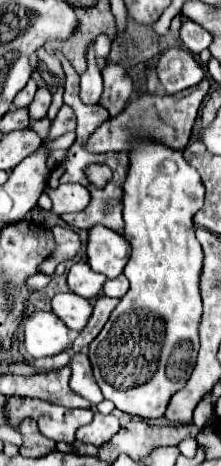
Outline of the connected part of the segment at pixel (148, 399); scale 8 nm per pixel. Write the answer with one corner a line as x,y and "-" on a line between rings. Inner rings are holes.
142,142
138,144
132,152
130,152
130,170
128,170
128,178
124,182
124,238
132,244
132,256
124,268
124,276
130,280
130,290
126,292
124,298
120,298
118,306
114,308
114,312
110,314
106,326
102,328
102,332
94,338
94,342
90,344
90,362
94,368
94,378
104,394
106,400
112,400
116,404
118,410
124,410
128,414
136,414
142,418
162,418
166,412
166,406
170,402
170,398
176,394
176,390
184,388
188,382
188,376
192,374
194,366
196,366
196,354
200,348
198,342
198,324
202,318
202,300
200,300
200,290
198,290
198,280
200,280
200,270
202,270
202,248
200,242
194,236
194,224
192,218
194,214
200,210
204,202
204,186
200,182
200,174
184,160
182,152
178,150
168,150
168,146
162,144
154,144
154,142

